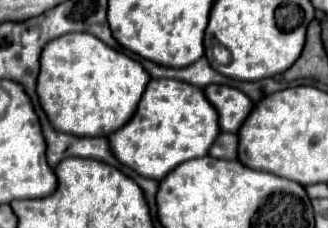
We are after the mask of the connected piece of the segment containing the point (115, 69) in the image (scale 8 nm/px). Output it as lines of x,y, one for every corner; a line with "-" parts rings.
69,33
45,45
37,95
57,131
77,137
109,137
133,117
149,79
139,61
115,51
101,39
89,33

